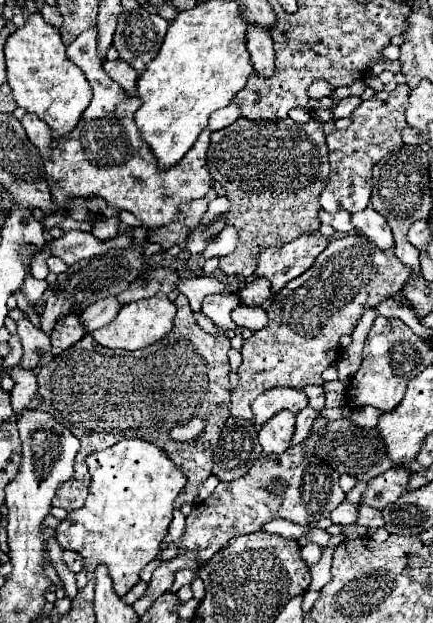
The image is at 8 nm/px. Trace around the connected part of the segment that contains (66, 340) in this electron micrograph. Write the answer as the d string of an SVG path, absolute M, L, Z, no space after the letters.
M69 314L69 316L61 318L55 324L55 330L51 334L51 344L53 344L53 350L51 352L55 356L61 354L63 350L67 350L75 342L79 342L81 336L85 336L85 326L83 326L79 314Z

